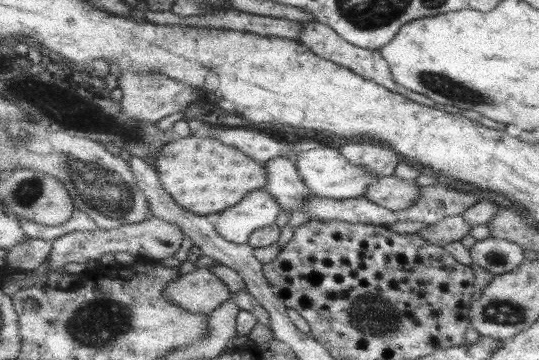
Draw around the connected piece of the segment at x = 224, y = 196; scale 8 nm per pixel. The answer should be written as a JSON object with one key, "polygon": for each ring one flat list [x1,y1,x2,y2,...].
{"polygon":[[205,130,176,141,169,141,159,157,157,170,161,177,160,184,163,184,179,204,195,214,213,218,230,206,240,204,249,193,265,189,269,184,269,171,266,164,260,163,239,147,225,144,222,140,215,140,215,137,205,133]]}

